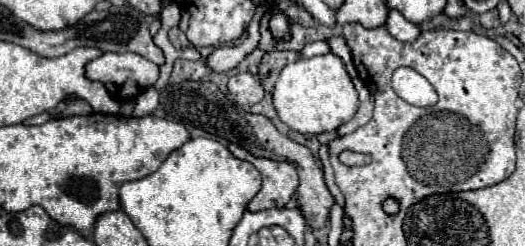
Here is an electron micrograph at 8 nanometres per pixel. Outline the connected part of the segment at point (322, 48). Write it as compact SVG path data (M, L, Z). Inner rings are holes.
M310 42L304 46L304 50L300 50L300 56L304 58L312 58L312 56L320 56L320 54L328 54L330 46L328 42Z

